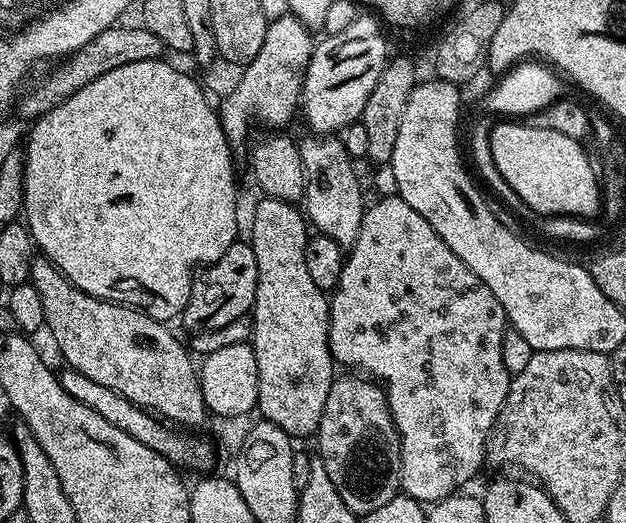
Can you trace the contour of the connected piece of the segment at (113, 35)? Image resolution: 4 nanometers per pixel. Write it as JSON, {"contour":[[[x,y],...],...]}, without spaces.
{"contour":[[[118,24],[99,32],[95,40],[91,40],[83,48],[70,54],[68,58],[58,61],[52,67],[54,70],[42,82],[35,83],[29,91],[26,89],[19,98],[22,116],[29,118],[28,120],[41,118],[47,112],[51,112],[51,108],[63,104],[63,100],[75,96],[79,88],[91,84],[91,80],[99,80],[103,72],[123,68],[123,64],[139,64],[139,60],[158,60],[166,53],[165,45],[159,40],[159,36],[155,36],[155,32],[151,32],[146,26],[140,24],[125,25]]]}

